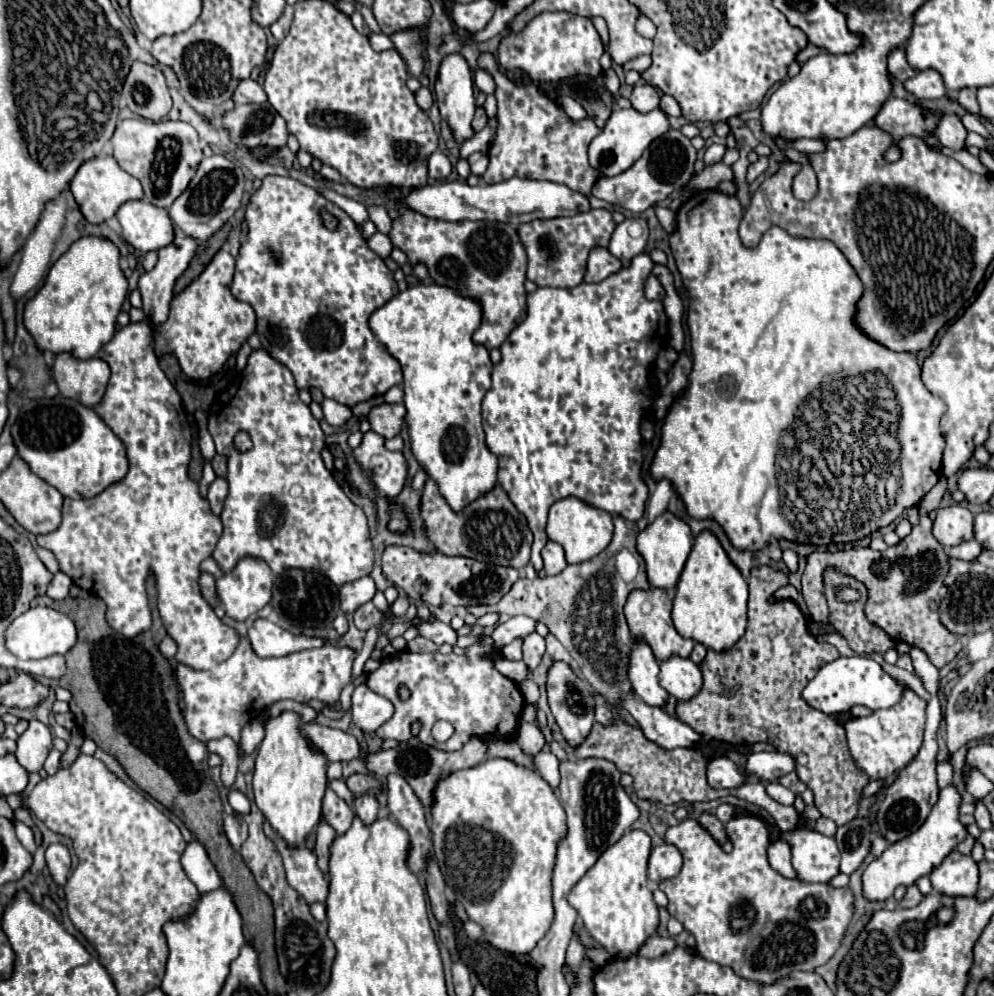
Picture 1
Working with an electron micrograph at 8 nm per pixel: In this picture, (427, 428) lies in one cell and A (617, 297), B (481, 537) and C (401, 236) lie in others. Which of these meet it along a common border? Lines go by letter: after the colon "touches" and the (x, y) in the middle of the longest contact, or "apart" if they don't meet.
A: touches (483, 429)
B: touches (448, 503)
C: touches (474, 299)

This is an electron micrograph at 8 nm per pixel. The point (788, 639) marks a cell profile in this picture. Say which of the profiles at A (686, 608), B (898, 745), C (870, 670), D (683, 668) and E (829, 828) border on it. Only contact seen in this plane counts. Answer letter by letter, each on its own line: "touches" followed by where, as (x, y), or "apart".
A: touches (745, 625)
B: touches (852, 755)
C: touches (806, 686)
D: touches (700, 688)
E: touches (831, 819)

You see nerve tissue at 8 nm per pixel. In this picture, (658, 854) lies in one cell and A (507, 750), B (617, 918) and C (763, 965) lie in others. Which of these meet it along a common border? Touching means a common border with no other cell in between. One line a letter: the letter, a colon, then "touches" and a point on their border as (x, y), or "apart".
A: apart
B: touches (647, 868)
C: touches (681, 865)

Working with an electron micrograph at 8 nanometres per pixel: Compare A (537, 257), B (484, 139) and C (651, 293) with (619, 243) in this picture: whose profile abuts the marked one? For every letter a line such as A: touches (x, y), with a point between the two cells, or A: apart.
A: touches (611, 235)
B: apart
C: apart

